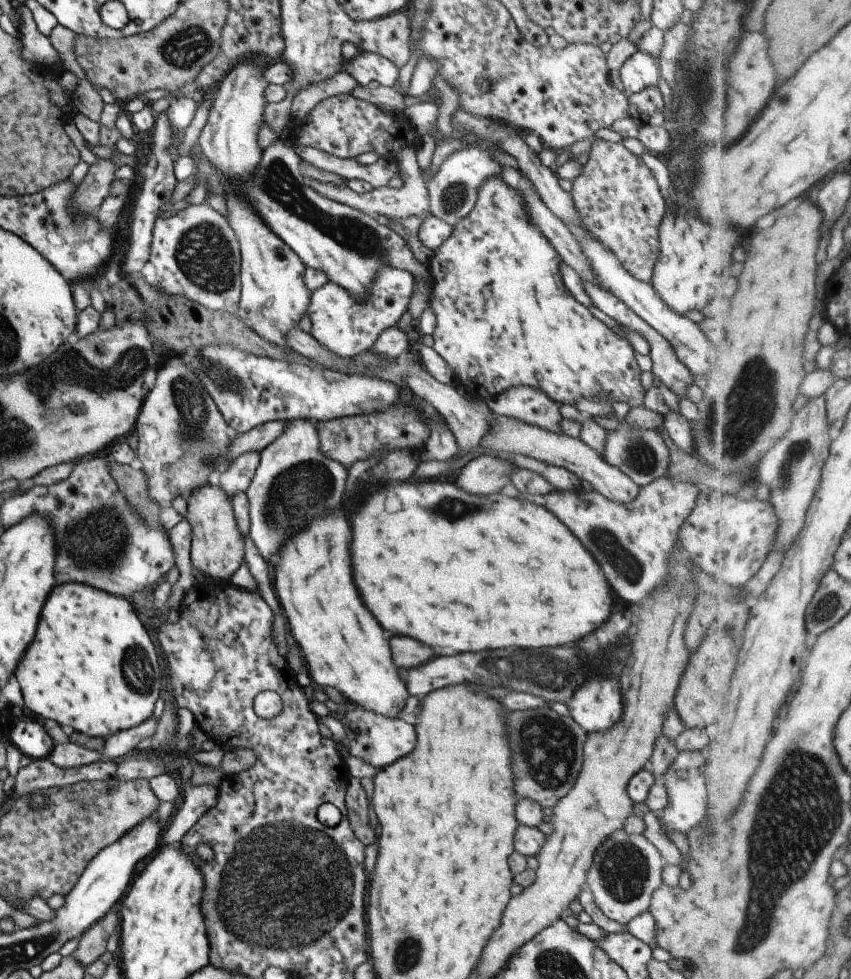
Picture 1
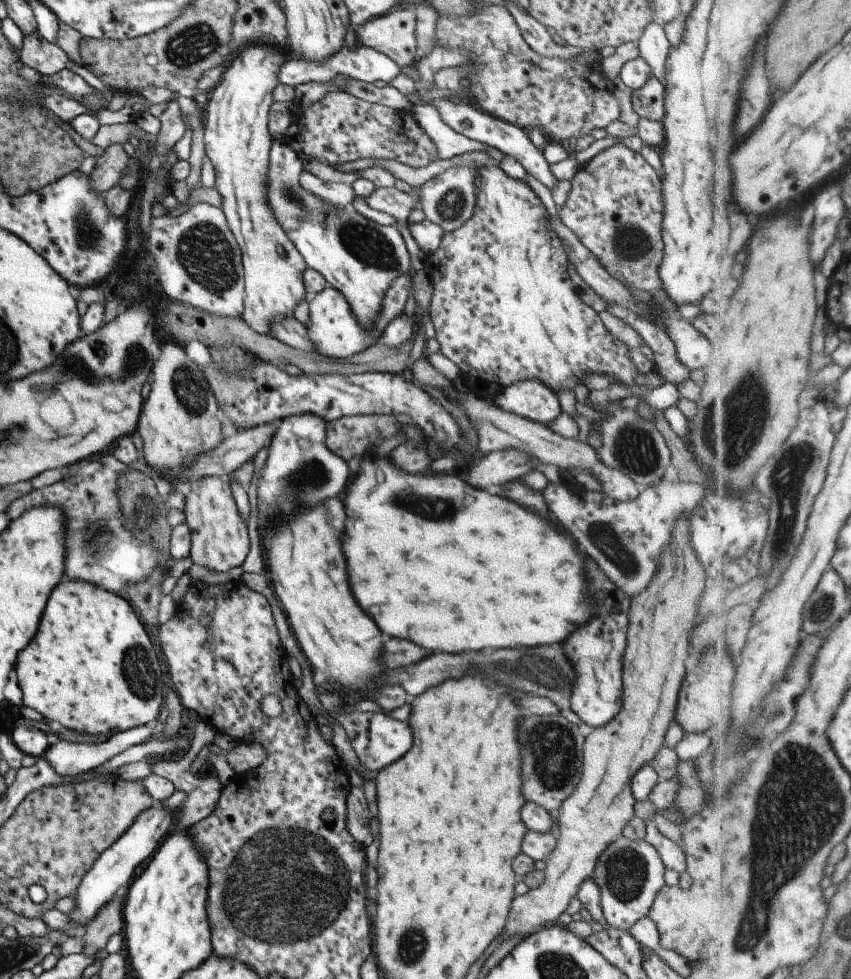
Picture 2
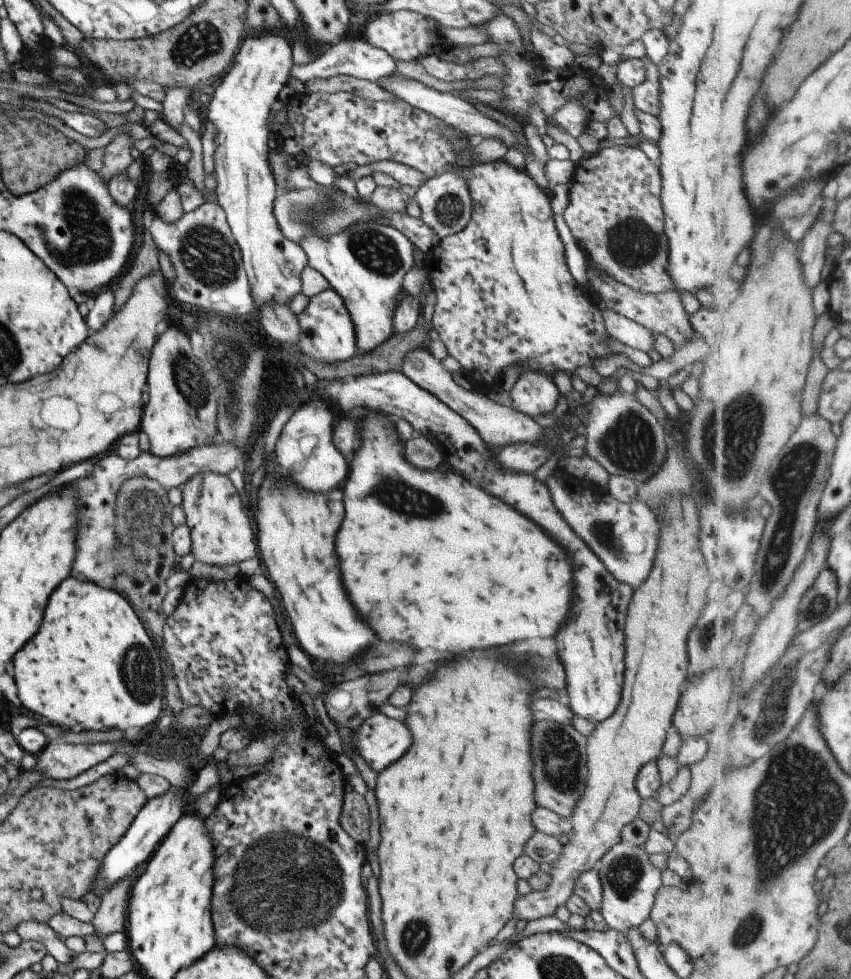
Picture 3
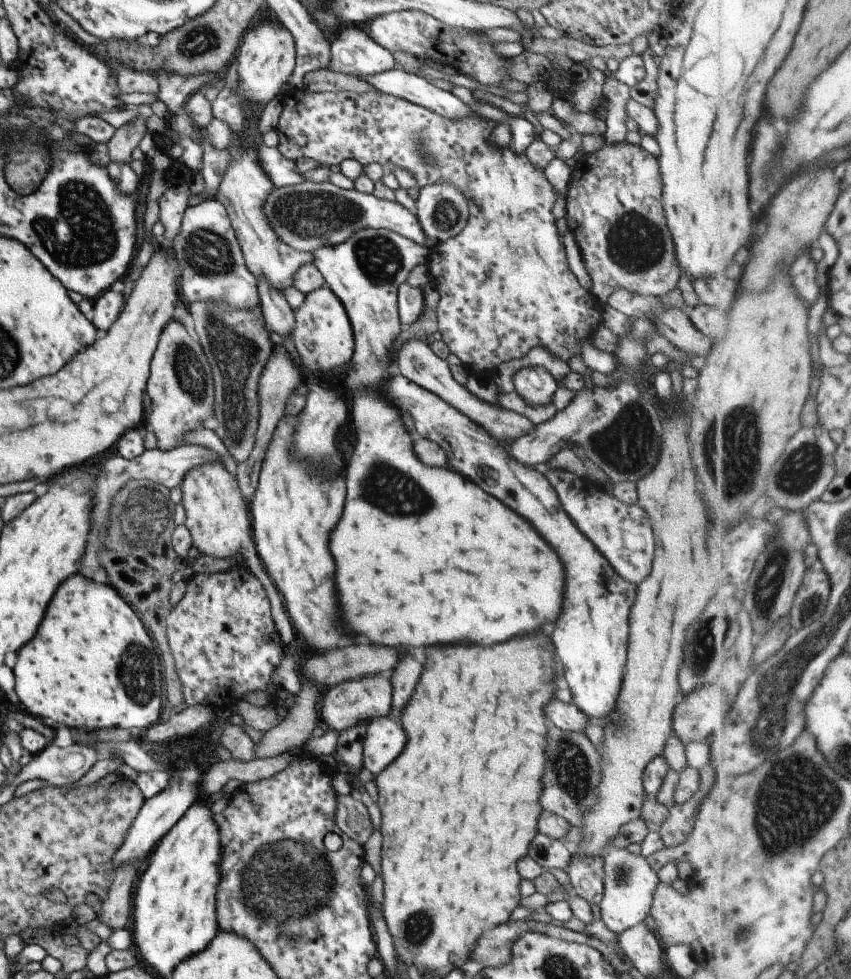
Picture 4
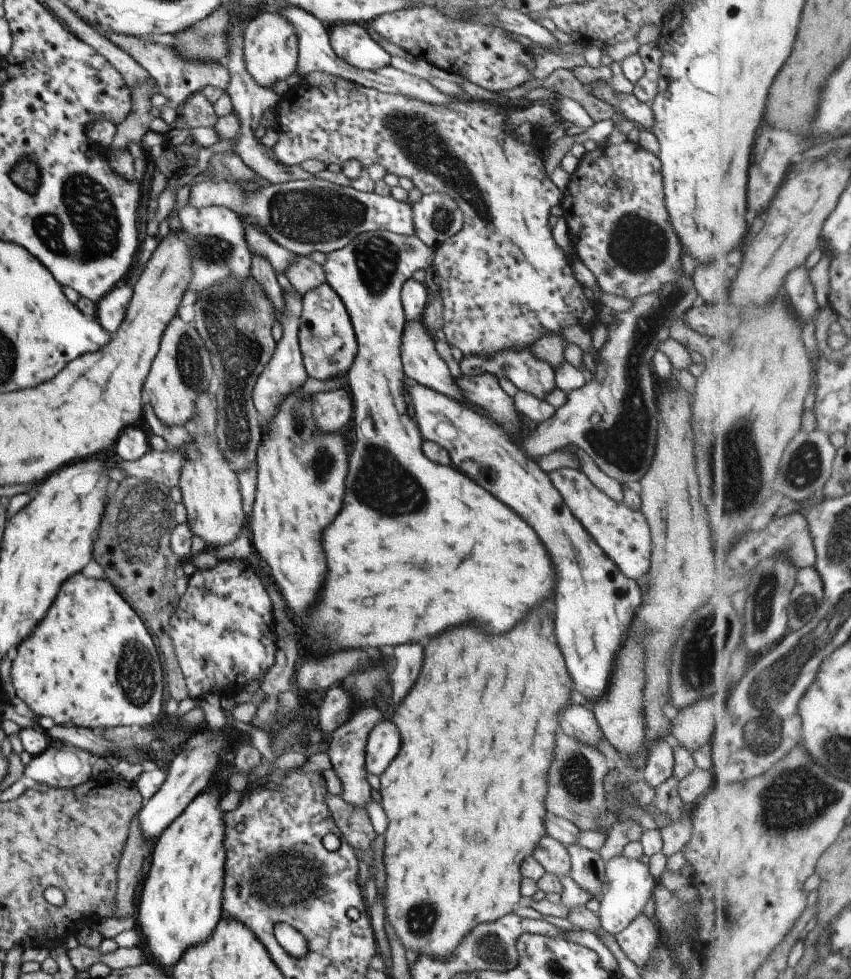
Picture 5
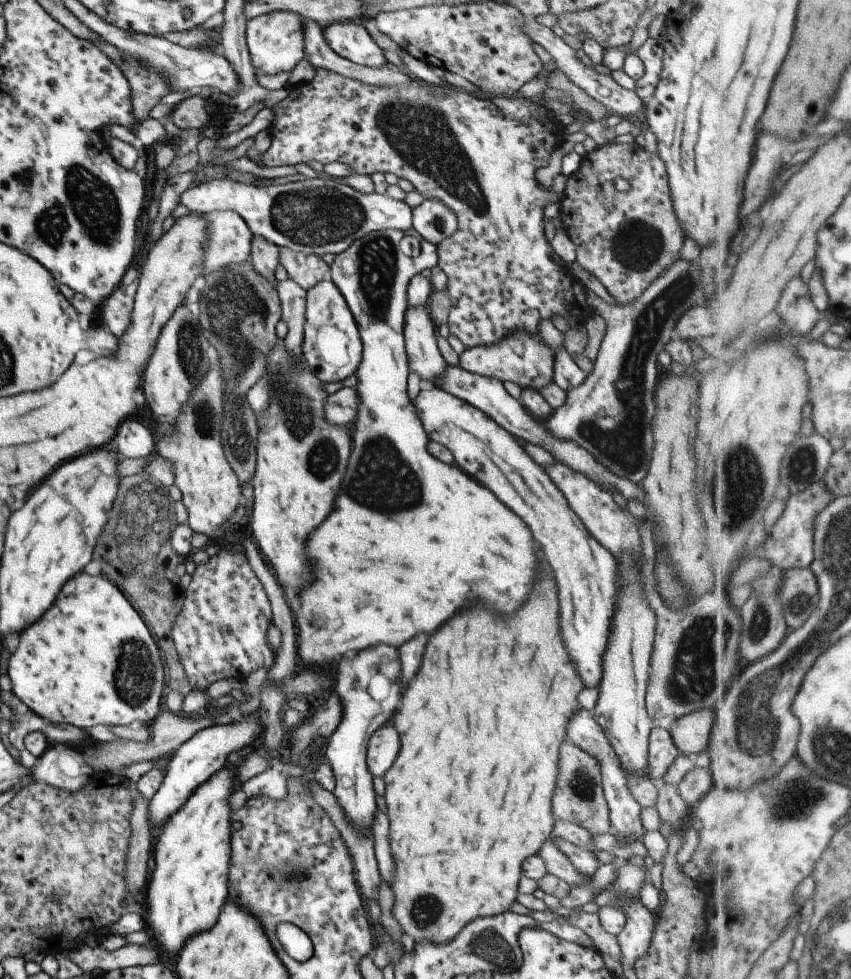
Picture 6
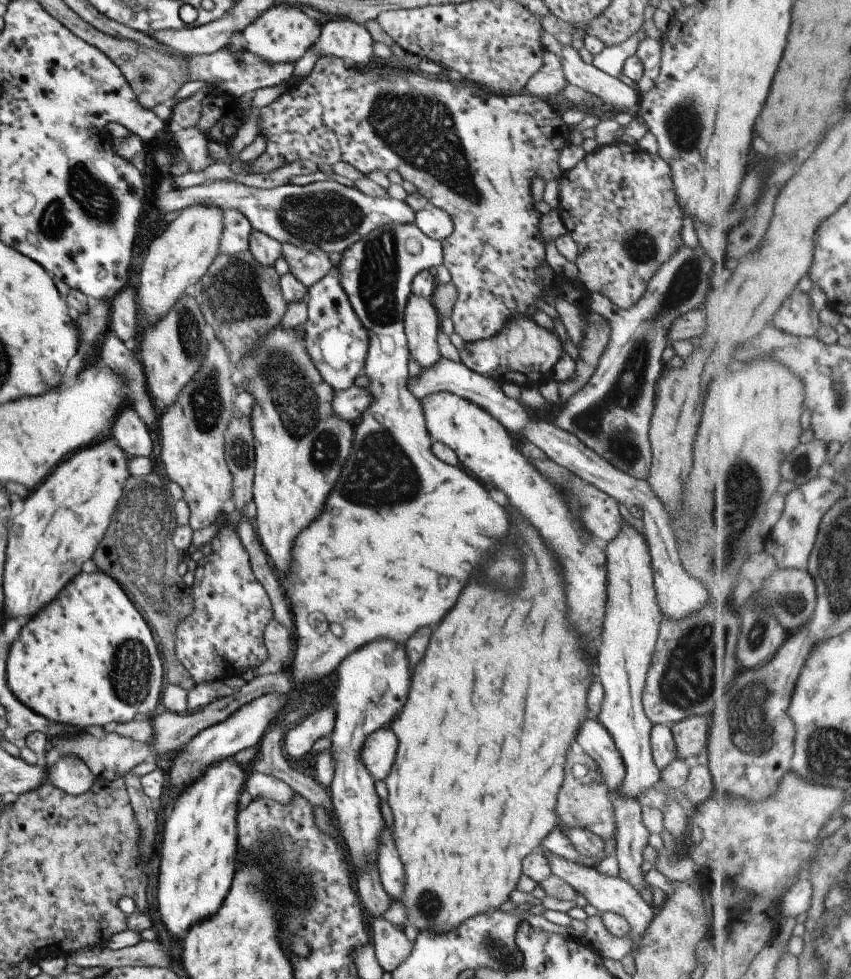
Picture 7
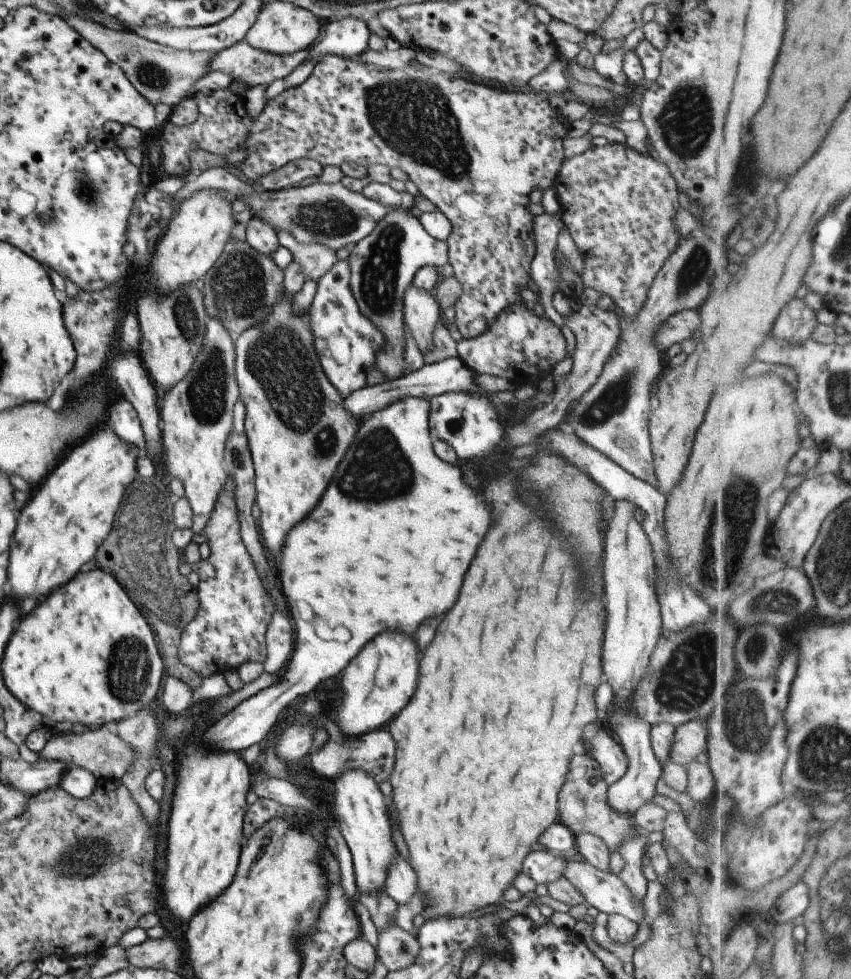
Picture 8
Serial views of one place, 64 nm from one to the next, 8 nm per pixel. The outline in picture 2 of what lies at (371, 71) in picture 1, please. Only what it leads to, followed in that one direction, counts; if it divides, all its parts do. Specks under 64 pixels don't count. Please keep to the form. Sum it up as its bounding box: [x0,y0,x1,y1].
[278,42,399,87]

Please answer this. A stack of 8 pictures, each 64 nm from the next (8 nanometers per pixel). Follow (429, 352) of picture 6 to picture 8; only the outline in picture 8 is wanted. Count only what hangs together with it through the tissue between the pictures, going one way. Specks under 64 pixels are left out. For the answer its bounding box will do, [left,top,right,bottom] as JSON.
[402,282,439,355]

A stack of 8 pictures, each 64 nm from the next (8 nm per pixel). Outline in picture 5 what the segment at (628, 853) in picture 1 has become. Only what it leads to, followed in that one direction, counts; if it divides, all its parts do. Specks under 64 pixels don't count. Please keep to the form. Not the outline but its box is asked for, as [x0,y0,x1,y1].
[597,854,655,935]

